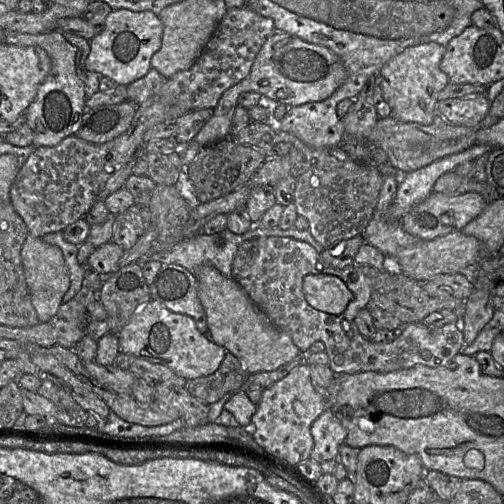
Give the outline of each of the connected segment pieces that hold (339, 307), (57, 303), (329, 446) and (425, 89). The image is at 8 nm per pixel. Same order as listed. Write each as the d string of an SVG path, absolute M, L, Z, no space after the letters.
M308 274L303 280L303 292L311 307L332 315L343 313L352 299L344 281L330 274Z
M28 234L21 250L21 260L39 322L47 322L58 312L70 287L69 271L63 253L58 246L45 242L41 237Z
M330 408L312 423L310 431L314 441L310 459L319 464L338 459L339 447L345 442L347 430Z
M435 42L407 47L389 60L377 76L383 98L391 107L391 116L400 122L429 125L436 116L437 96L450 82L439 68L446 48Z

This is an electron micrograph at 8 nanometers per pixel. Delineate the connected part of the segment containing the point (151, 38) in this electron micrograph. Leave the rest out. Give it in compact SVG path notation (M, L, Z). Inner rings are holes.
M115 9L106 17L104 29L91 41L86 67L114 80L118 85L144 77L151 68L151 58L162 46L163 23L152 11Z

